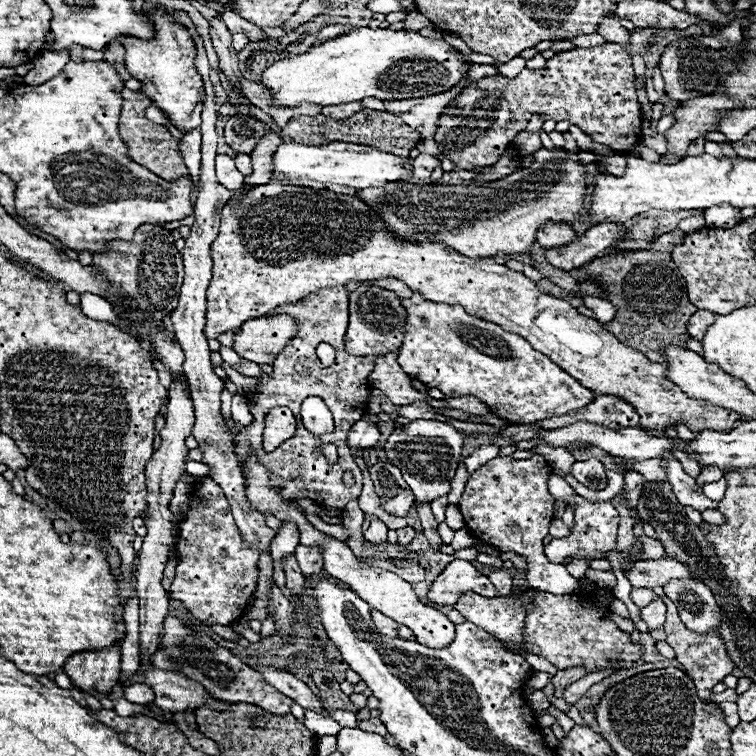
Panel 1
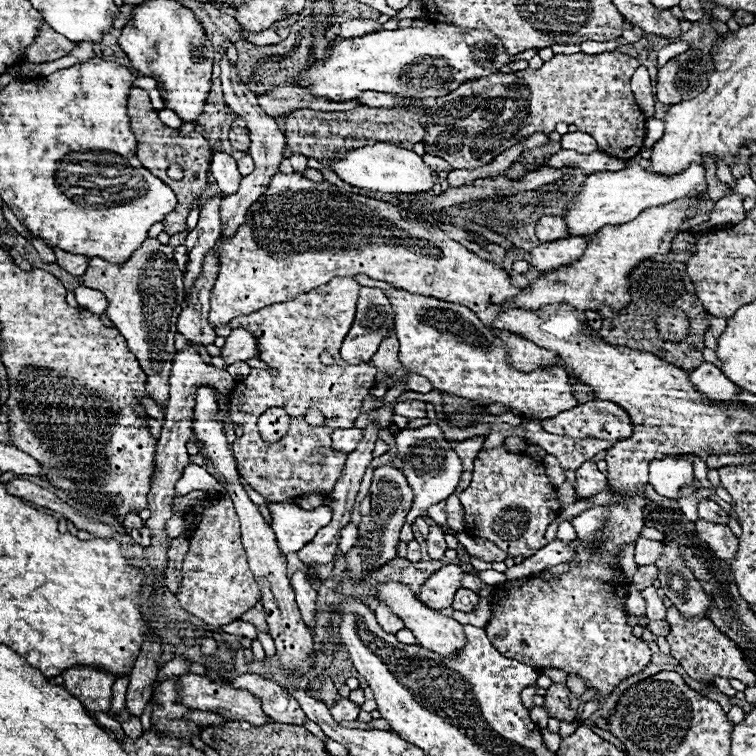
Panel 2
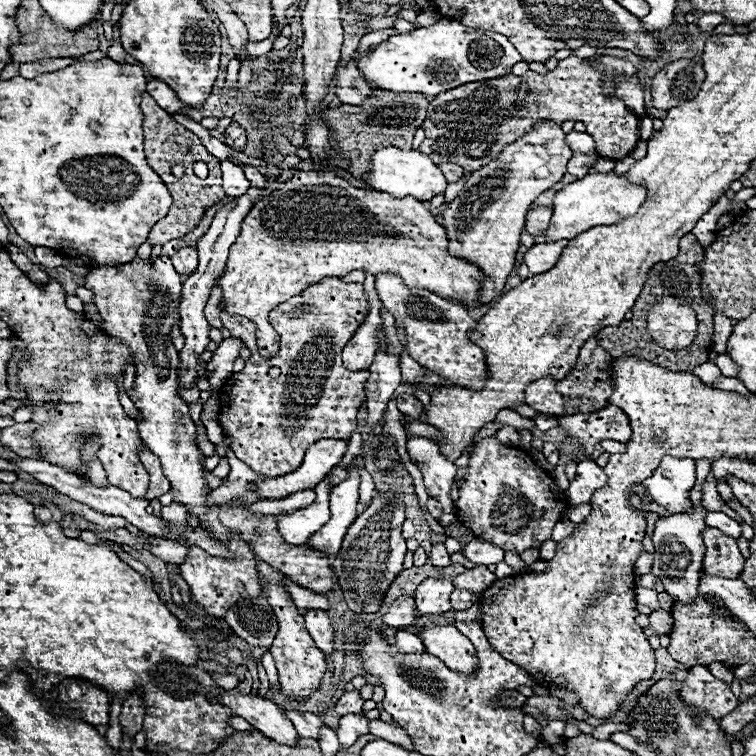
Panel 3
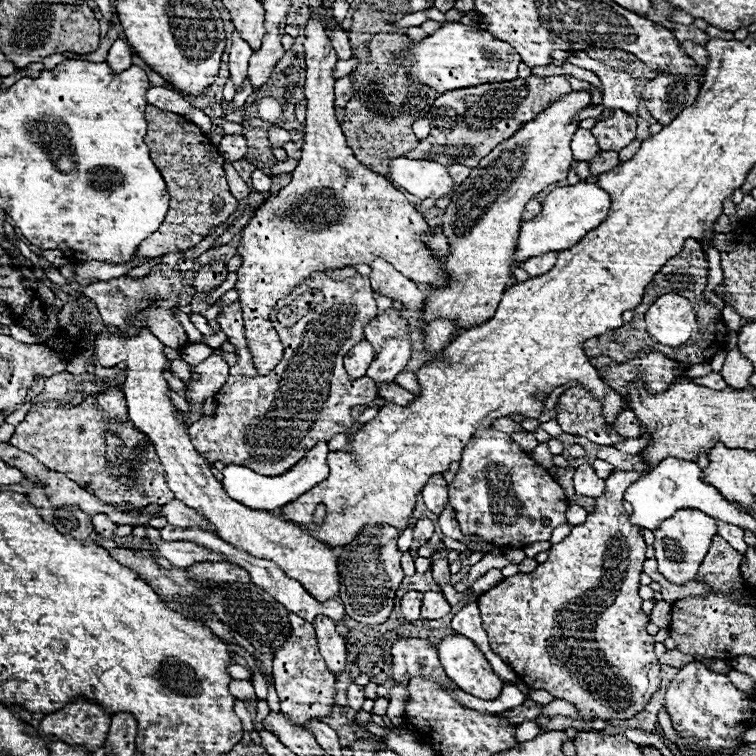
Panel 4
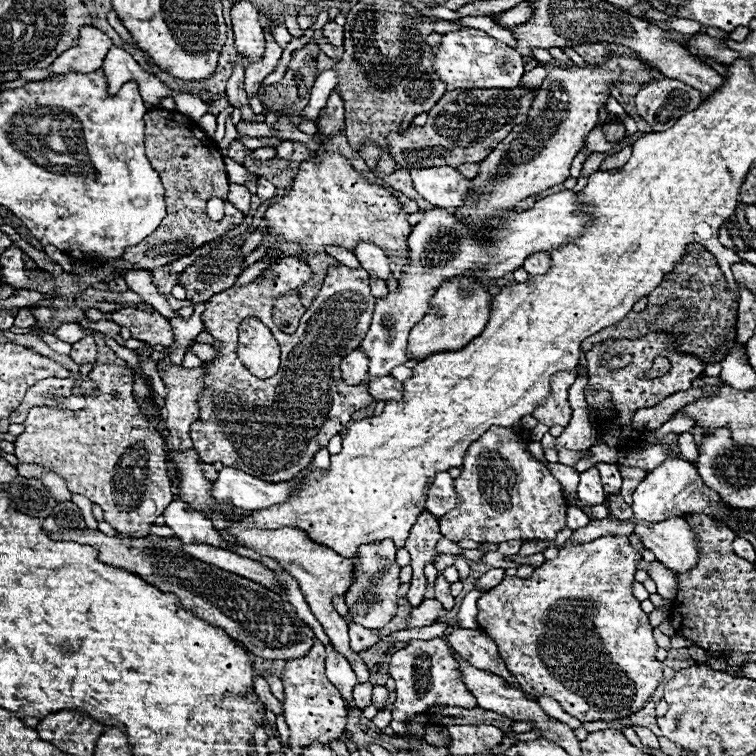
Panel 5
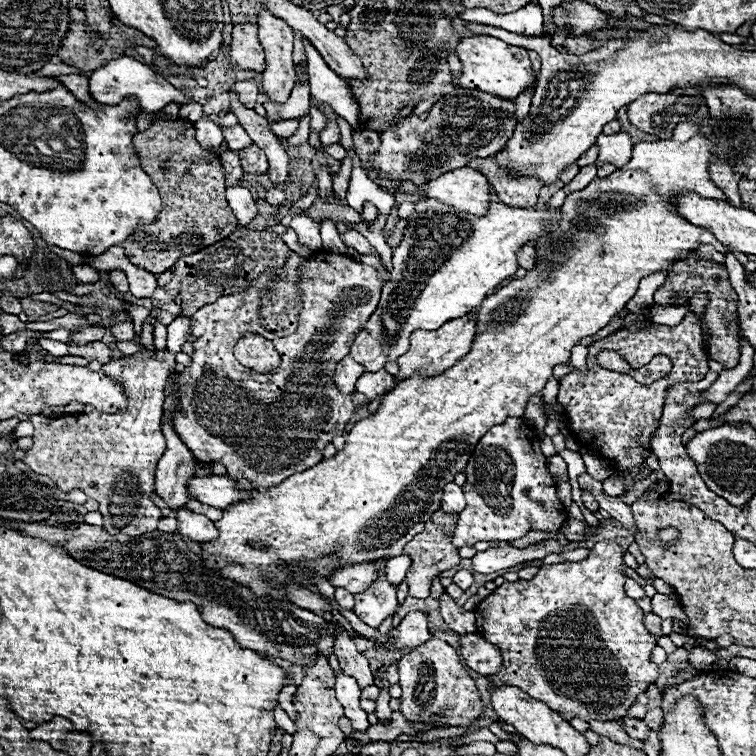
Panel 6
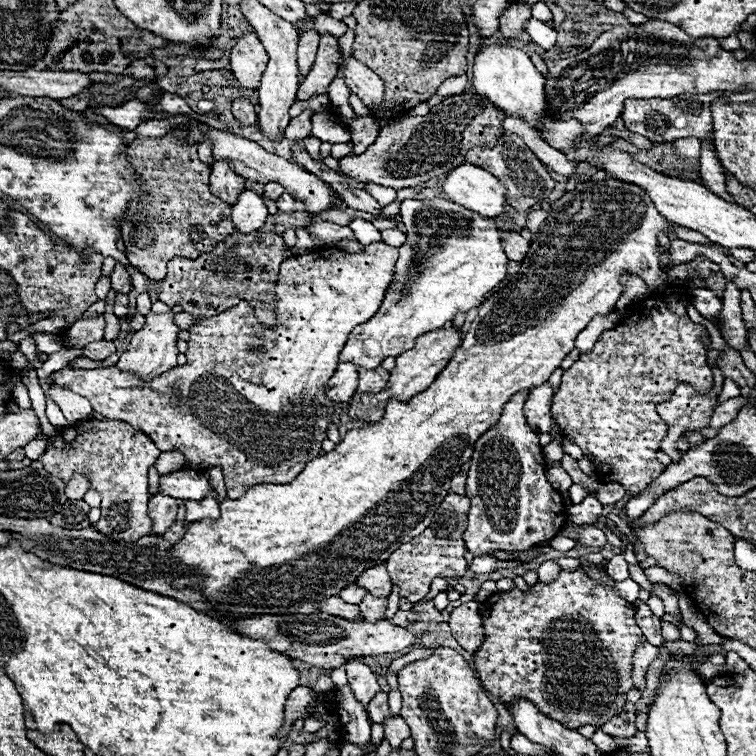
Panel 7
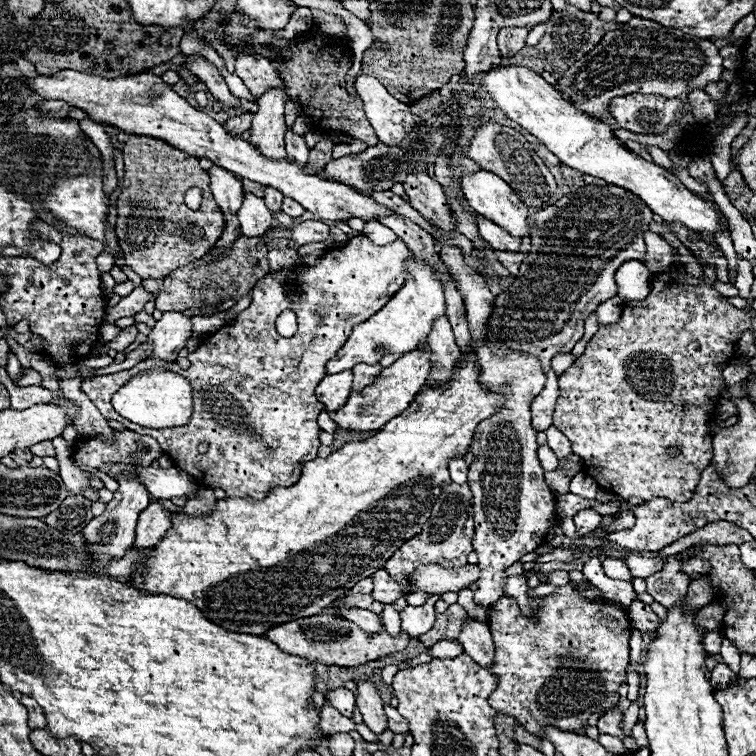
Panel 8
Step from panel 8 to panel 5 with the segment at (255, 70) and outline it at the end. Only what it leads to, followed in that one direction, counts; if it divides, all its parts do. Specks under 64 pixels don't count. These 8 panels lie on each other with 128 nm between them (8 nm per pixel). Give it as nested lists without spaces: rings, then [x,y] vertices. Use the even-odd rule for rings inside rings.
[[[238,2],[232,6],[230,14],[238,54],[244,54],[248,62],[258,62],[264,56],[266,46],[258,10],[250,2]]]

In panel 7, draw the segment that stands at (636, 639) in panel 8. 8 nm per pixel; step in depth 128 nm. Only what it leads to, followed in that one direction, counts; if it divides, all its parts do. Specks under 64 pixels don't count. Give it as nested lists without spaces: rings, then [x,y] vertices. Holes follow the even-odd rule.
[[[642,642],[640,646],[636,646],[634,652],[634,670],[632,670],[633,681],[636,690],[644,690],[646,686],[646,670],[650,666],[650,662],[658,656],[658,648],[652,646],[650,642]]]

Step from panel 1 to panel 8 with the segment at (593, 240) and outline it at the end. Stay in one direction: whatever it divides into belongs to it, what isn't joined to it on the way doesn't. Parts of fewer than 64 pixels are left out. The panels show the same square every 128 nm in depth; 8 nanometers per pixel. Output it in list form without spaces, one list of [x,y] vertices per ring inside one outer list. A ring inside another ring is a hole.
[[[484,216],[476,218],[478,230],[482,234],[482,238],[494,248],[494,250],[506,250],[506,252],[518,252],[520,248],[520,240],[510,236],[508,232],[504,232],[502,228],[498,228],[494,222],[486,220]]]

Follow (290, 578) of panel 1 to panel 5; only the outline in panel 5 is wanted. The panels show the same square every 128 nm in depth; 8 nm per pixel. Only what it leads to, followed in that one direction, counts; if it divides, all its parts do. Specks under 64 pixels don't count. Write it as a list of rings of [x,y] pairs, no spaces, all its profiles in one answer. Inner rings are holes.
[[[326,646],[326,676],[328,680],[340,690],[346,706],[356,706],[352,700],[352,688],[354,684],[358,684],[354,670],[350,668],[348,660],[344,656],[340,656],[332,646]]]

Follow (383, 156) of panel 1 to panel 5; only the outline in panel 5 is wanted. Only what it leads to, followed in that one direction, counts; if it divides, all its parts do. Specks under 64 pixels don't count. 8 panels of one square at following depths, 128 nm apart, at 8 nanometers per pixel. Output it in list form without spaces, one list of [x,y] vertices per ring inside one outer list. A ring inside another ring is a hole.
[[[440,166],[440,168],[422,168],[410,170],[416,192],[438,208],[460,208],[468,192],[472,190],[472,182],[464,178],[456,168]]]

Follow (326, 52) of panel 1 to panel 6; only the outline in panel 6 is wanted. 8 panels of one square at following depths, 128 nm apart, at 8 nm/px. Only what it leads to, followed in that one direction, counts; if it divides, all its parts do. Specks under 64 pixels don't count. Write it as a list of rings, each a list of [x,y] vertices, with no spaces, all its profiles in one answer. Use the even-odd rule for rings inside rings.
[[[494,36],[464,38],[458,44],[456,54],[462,62],[462,76],[460,76],[458,84],[464,88],[482,90],[482,92],[488,92],[488,94],[504,98],[504,100],[514,100],[522,92],[532,88],[532,84],[536,84],[536,72],[530,66],[528,50],[518,48],[518,46],[510,46]]]

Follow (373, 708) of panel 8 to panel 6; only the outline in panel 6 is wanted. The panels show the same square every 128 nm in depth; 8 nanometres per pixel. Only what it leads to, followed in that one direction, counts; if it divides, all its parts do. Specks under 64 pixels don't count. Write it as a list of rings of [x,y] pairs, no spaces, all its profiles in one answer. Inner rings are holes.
[[[346,632],[336,634],[336,646],[334,654],[340,660],[340,668],[346,676],[352,676],[360,688],[366,688],[372,684],[372,672],[368,666],[368,660],[356,650],[352,638]]]

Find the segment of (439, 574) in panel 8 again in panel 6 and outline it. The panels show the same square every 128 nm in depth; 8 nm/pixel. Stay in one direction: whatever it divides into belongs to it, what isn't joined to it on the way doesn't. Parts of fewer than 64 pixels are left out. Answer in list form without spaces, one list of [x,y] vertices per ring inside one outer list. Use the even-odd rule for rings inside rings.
[[[550,540],[544,546],[530,546],[524,550],[518,548],[490,548],[486,552],[478,552],[472,558],[472,566],[476,572],[480,574],[492,574],[510,566],[516,566],[520,562],[528,562],[528,560],[542,560],[544,556],[552,554],[552,552],[560,552],[564,550],[564,546],[560,546],[560,542]]]

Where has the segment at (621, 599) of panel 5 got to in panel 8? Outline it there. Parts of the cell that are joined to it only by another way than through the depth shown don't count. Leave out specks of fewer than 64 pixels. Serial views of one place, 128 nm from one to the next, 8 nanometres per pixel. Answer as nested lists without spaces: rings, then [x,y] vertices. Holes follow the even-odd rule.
[[[570,582],[558,588],[556,594],[544,596],[542,606],[538,612],[538,622],[520,614],[516,602],[508,596],[498,600],[490,608],[488,620],[496,656],[494,666],[490,668],[492,674],[498,678],[496,690],[490,694],[490,706],[500,712],[516,718],[520,726],[524,726],[534,736],[542,738],[542,730],[546,726],[554,726],[562,732],[574,732],[584,726],[584,722],[596,710],[610,710],[618,704],[618,688],[626,680],[626,666],[628,666],[628,640],[630,640],[630,620],[626,618],[624,610],[608,604],[604,600],[592,602],[584,598],[584,594]]]

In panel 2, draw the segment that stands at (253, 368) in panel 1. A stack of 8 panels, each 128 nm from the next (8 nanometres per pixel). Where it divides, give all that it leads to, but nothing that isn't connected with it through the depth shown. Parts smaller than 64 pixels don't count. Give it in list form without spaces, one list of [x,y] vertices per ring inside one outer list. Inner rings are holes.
[[[245,361],[236,362],[227,367],[228,373],[233,378],[244,378],[250,373],[251,367]]]

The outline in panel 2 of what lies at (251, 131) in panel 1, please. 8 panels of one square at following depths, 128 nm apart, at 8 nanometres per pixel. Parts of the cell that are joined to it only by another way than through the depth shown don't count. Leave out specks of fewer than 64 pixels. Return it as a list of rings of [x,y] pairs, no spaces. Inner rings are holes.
[[[240,116],[232,122],[230,126],[230,132],[228,132],[228,138],[230,138],[230,144],[234,150],[240,150],[240,152],[246,152],[248,146],[250,146],[250,138],[248,138],[248,126],[246,126],[246,120],[242,120]]]

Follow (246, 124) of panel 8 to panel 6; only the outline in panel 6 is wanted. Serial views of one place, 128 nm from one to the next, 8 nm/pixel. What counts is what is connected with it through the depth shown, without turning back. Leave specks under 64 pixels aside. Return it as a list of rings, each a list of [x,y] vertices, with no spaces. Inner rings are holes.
[[[244,80],[244,82],[236,82],[234,84],[234,92],[240,100],[240,104],[244,104],[246,108],[254,108],[256,104],[256,96],[258,96],[258,86],[256,80]]]

